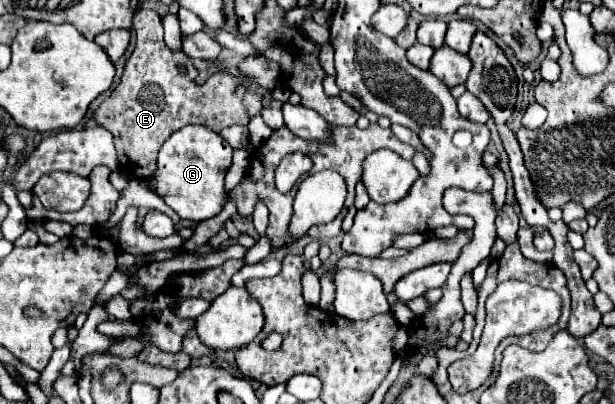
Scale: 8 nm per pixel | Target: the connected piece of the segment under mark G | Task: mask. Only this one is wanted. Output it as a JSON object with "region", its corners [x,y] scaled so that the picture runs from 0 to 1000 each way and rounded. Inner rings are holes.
{"region":[[[301,312],[288,322],[262,366],[255,396],[255,426],[242,450],[255,465],[255,480],[278,510],[298,545],[327,550],[353,535],[366,500],[366,431],[376,411],[379,366],[337,312]]]}

